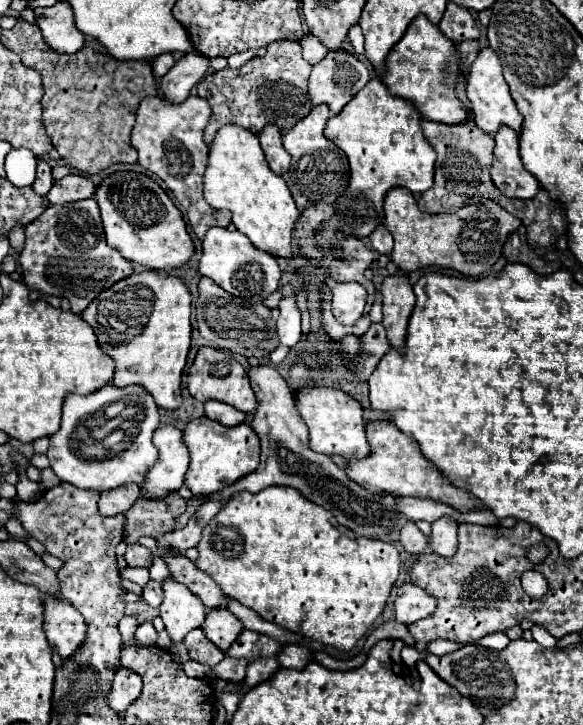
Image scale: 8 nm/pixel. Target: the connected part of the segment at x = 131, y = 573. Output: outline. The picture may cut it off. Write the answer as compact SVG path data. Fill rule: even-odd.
M126 568L122 570L122 578L128 578L144 588L150 582L150 568Z

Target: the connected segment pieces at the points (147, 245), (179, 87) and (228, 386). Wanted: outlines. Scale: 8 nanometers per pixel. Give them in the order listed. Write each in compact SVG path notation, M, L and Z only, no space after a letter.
M116 172L98 186L96 202L102 212L108 246L116 248L126 260L150 270L172 270L184 266L192 258L194 244L186 230L182 212L148 176Z
M198 52L186 54L160 80L160 90L162 90L164 98L170 104L182 104L182 100L186 100L186 96L190 96L190 90L198 84L198 80L204 78L208 66L210 66L210 58L206 58Z
M202 346L198 350L198 354L188 370L188 390L200 402L218 400L218 402L230 404L242 412L254 412L258 408L258 400L252 392L246 368L226 350L216 350L210 346Z

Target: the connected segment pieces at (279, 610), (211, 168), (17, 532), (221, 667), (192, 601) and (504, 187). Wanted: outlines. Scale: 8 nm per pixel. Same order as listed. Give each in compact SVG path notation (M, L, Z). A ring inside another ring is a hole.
M268 486L256 494L236 492L202 530L202 540L196 548L200 554L196 568L214 578L226 596L252 608L262 620L344 652L382 614L400 570L400 556L392 544L352 534L326 508L312 504L298 490L284 486Z
M236 124L218 130L210 144L204 198L214 208L230 210L232 224L242 230L258 250L276 258L292 258L292 228L300 213L284 178L268 168L256 134Z
M12 517L6 523L5 528L6 528L7 532L15 538L21 539L21 538L27 538L28 537L27 532L23 529L19 520L15 517Z
M226 656L218 666L212 668L214 676L220 680L228 680L228 682L242 682L246 676L246 664L244 660L234 660L230 656Z
M176 580L164 582L164 602L160 604L160 618L172 644L184 640L184 636L200 628L206 618L206 606L188 588Z
M504 128L494 136L494 162L490 168L494 186L508 198L530 200L540 190L538 180L524 168L518 154L518 134L512 128Z

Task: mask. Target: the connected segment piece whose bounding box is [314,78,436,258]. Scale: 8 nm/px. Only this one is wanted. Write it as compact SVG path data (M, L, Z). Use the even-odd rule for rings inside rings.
M372 78L338 116L332 116L324 134L344 150L350 164L350 184L342 200L334 204L334 216L316 226L316 248L324 256L342 258L342 240L348 236L366 238L384 220L384 196L388 190L402 186L412 194L422 194L434 180L434 148L422 136L422 116L418 108L400 96L390 94L380 78Z

